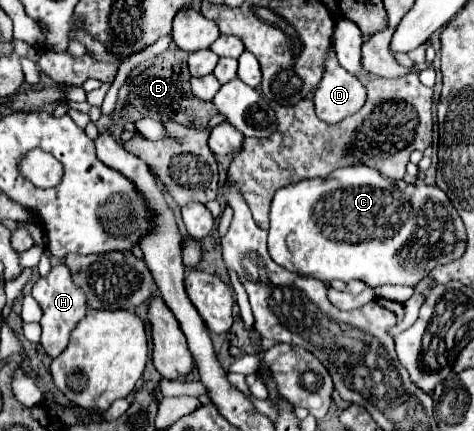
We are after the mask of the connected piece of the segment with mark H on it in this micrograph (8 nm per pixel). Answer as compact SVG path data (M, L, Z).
M61 262L61 264L55 264L51 268L51 272L43 278L39 278L35 284L33 284L33 290L31 290L31 296L37 300L37 304L41 306L43 310L43 318L41 318L41 328L43 328L43 334L41 334L41 346L45 348L45 352L51 356L51 358L57 358L65 348L67 348L67 342L69 342L69 332L77 326L77 322L87 314L89 306L87 306L87 296L83 292L81 286L77 286L71 278L71 272L69 268Z

